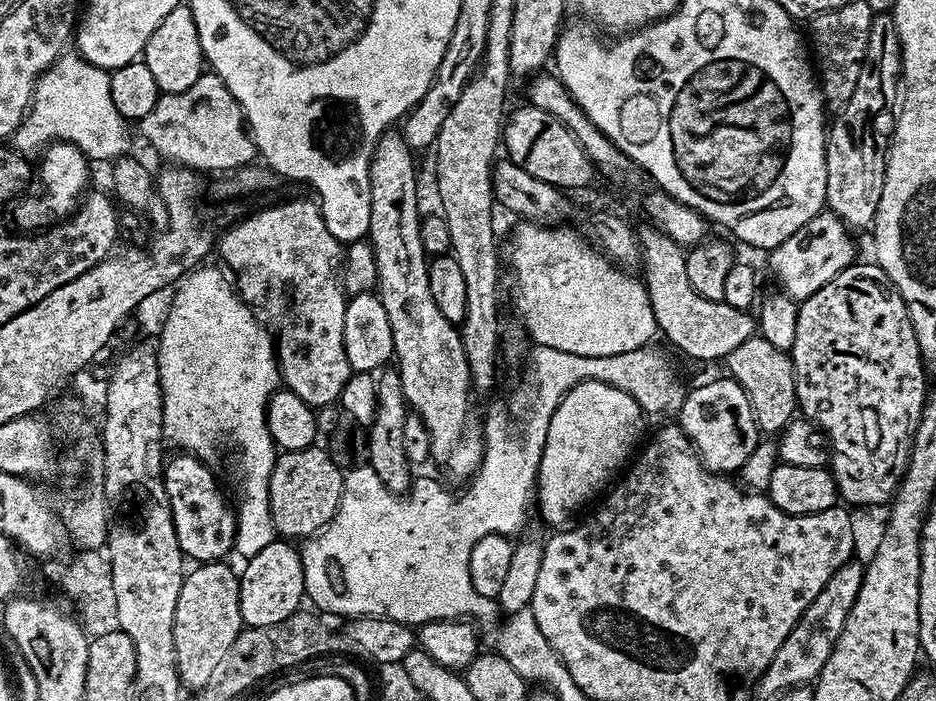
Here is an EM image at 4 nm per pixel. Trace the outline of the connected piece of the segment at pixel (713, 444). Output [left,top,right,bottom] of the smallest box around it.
[678,378,762,474]

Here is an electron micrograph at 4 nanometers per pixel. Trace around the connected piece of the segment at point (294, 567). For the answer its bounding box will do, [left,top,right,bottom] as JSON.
[239,538,305,628]

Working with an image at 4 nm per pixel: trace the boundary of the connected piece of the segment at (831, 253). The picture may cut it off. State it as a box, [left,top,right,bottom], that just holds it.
[768,210,857,302]

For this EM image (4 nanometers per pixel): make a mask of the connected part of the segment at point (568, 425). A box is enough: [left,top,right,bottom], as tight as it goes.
[538,380,646,526]

